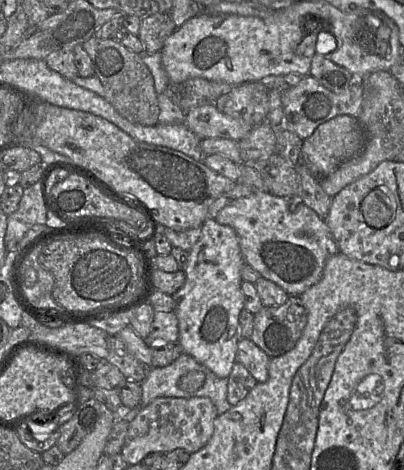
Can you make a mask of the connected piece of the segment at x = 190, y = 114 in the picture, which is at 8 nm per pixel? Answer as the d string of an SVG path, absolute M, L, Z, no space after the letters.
M205 104L186 112L184 125L201 139L240 141L253 129L242 120L221 113L215 104Z

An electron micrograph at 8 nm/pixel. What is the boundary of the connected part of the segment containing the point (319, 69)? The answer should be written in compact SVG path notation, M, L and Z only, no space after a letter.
M320 53L312 57L309 75L336 94L344 93L355 78L346 68L333 63Z

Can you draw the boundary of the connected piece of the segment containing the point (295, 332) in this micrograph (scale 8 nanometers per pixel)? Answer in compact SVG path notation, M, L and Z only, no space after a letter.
M289 295L287 301L280 306L264 306L254 314L254 327L250 339L259 346L269 357L280 356L291 350L300 339L307 324L307 310L299 295Z

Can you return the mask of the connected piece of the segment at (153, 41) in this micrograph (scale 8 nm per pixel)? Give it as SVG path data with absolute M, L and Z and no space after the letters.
M157 12L141 19L138 37L147 53L161 51L176 26L169 13Z

